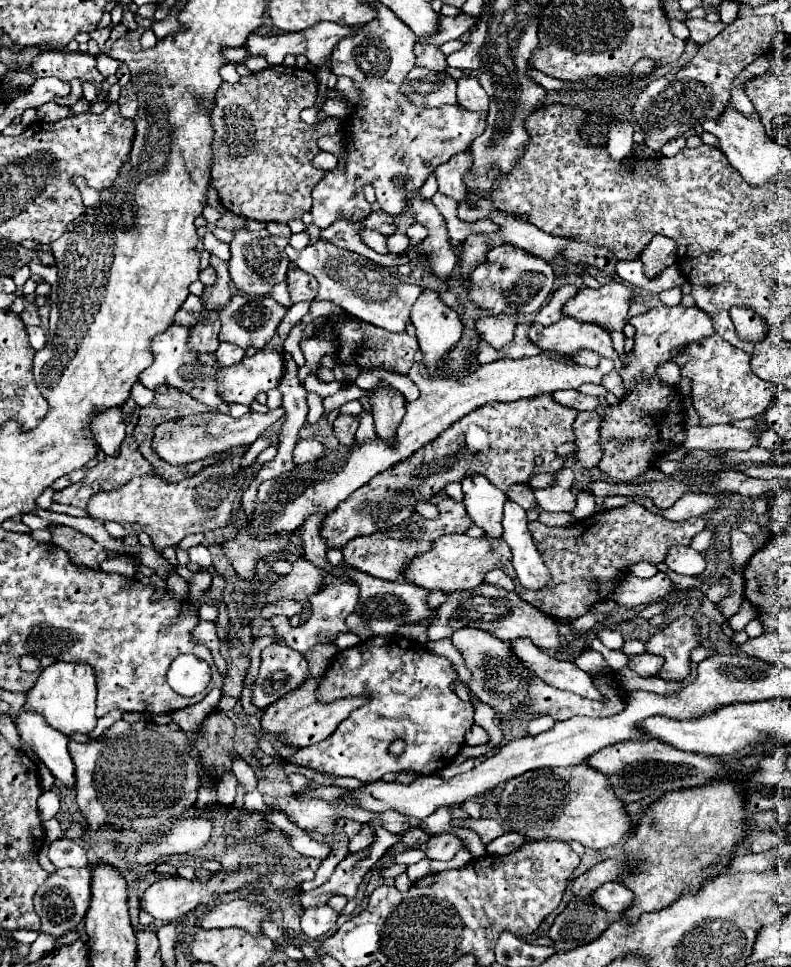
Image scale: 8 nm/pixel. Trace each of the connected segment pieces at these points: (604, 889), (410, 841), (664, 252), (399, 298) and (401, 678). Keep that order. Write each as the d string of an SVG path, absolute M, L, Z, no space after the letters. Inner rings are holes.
M608 882L592 892L592 900L610 916L624 912L632 904L632 892L620 882Z
M412 828L412 830L408 830L408 832L402 834L402 842L406 846L424 846L428 842L428 838L430 836L426 832L422 832L420 828Z
M654 236L648 248L640 254L640 260L644 264L644 274L648 278L656 278L676 264L676 242L664 236Z
M316 240L300 252L296 252L292 246L286 246L286 254L300 270L312 274L318 280L320 290L316 300L330 300L344 308L350 316L360 318L362 322L368 322L372 326L390 332L406 332L410 324L410 308L422 294L422 286L400 278L394 268L378 266L376 262L360 254L336 248L334 244L324 240Z
M398 634L372 636L354 648L340 650L318 684L316 696L320 704L330 704L348 696L370 696L370 700L366 706L356 708L344 722L340 722L336 732L328 736L324 742L302 748L296 754L292 754L288 760L292 764L310 768L314 772L334 774L334 776L352 776L360 782L376 782L386 772L396 772L396 774L416 772L422 776L436 774L454 762L454 758L460 754L460 748L464 746L464 734L474 724L472 702L460 700L456 692L452 690L456 680L458 680L456 670L448 658L428 652L424 646L420 646L420 642L408 640ZM394 740L402 740L406 744L402 754L398 756L390 752L390 744Z

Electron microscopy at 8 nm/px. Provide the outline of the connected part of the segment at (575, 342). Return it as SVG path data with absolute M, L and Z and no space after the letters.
M562 318L550 326L534 322L534 324L530 324L528 338L538 348L552 350L552 352L558 352L564 356L576 354L584 348L594 350L602 357L612 358L616 365L615 370L618 373L622 371L623 364L612 348L610 334L596 324L580 324L574 318Z

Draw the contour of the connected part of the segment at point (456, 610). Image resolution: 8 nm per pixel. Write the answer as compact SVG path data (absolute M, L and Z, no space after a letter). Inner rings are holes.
M482 582L480 586L472 590L450 592L448 600L438 606L436 620L427 628L427 637L430 640L450 638L452 632L458 628L478 628L478 630L494 634L496 638L504 642L516 640L516 638L530 638L536 646L544 650L560 650L560 636L558 636L556 620L548 618L544 612L524 602L516 592L506 592L486 582ZM438 618L442 618L442 622L438 622Z

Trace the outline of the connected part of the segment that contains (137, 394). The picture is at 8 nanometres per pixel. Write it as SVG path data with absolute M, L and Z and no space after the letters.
M136 382L136 386L132 386L132 390L130 390L130 398L132 398L138 406L148 406L148 404L152 402L154 394L152 394L152 390L148 390L148 388L144 388L140 382Z

